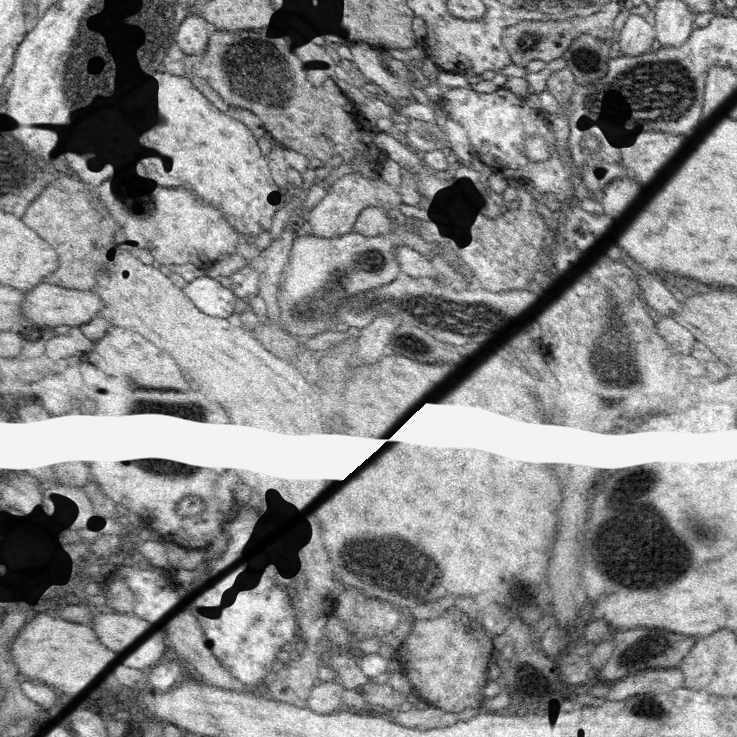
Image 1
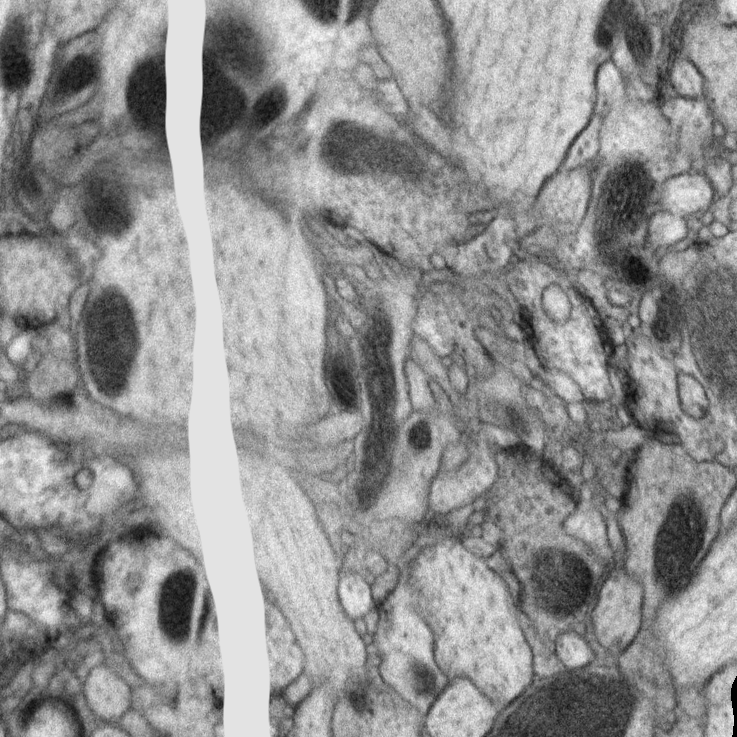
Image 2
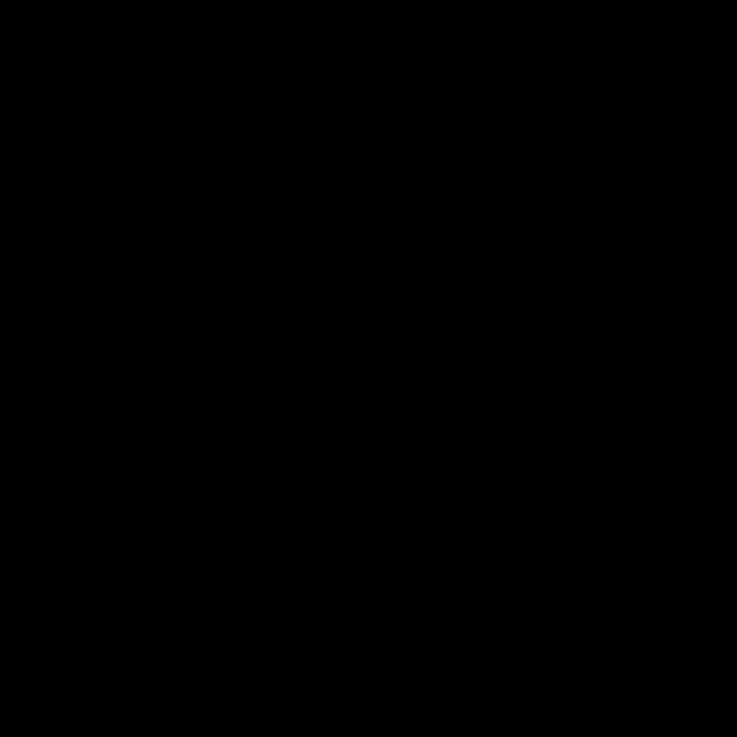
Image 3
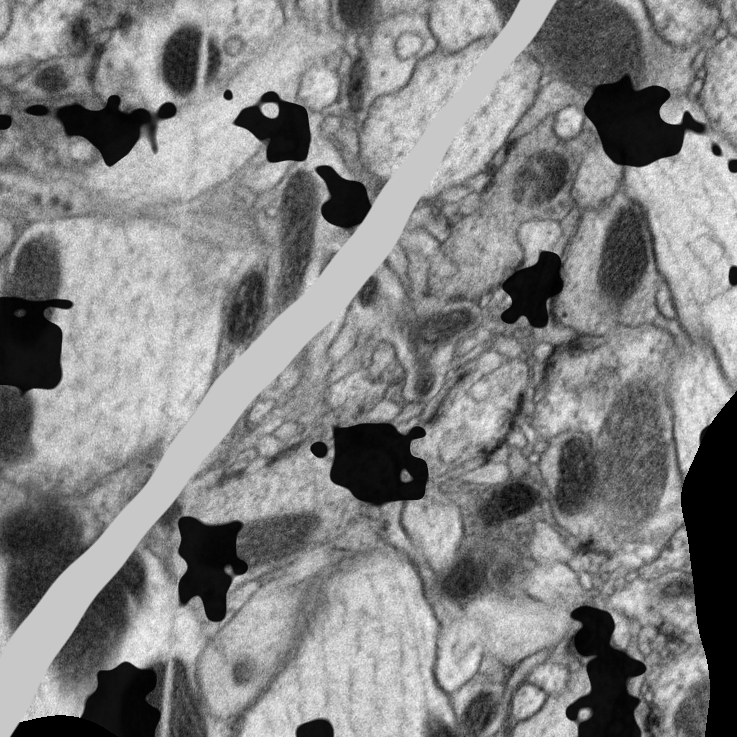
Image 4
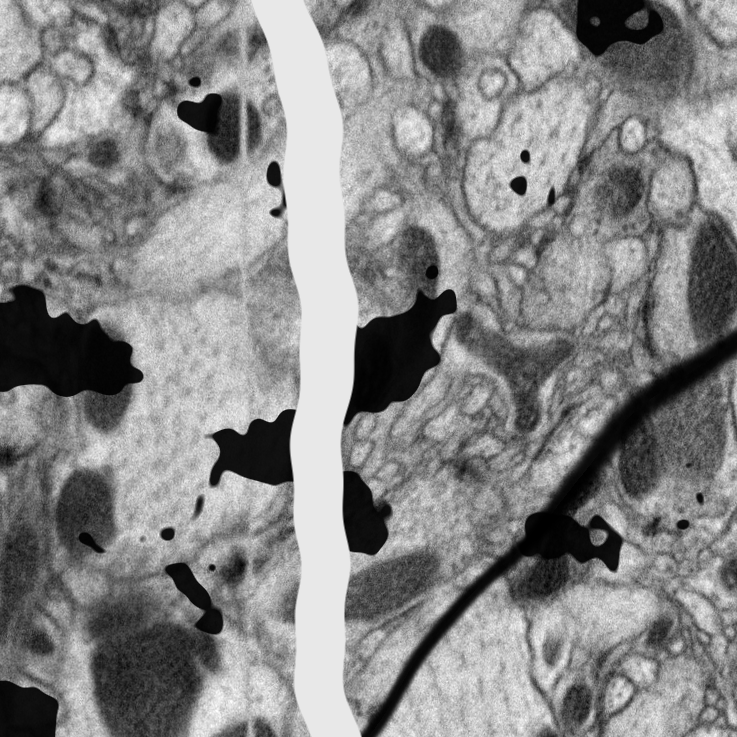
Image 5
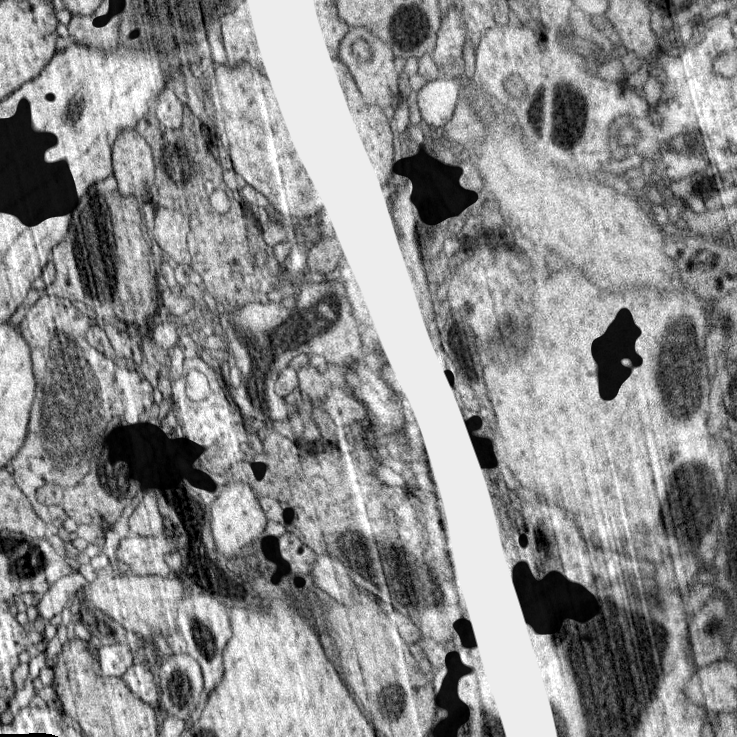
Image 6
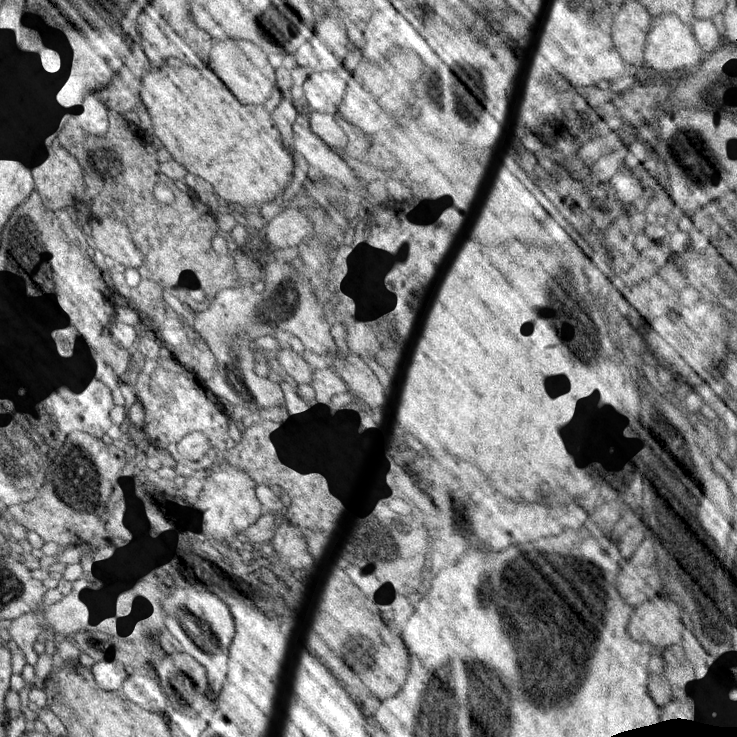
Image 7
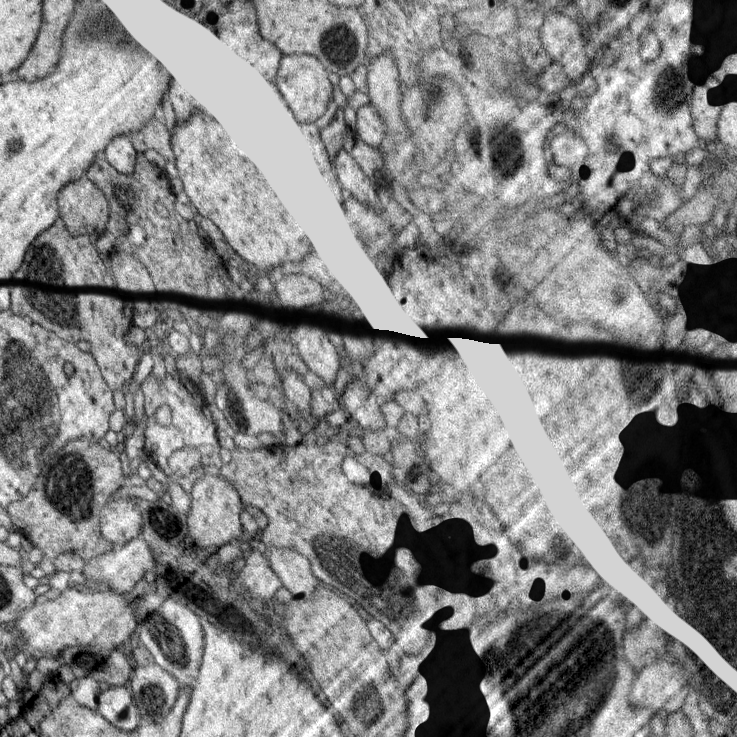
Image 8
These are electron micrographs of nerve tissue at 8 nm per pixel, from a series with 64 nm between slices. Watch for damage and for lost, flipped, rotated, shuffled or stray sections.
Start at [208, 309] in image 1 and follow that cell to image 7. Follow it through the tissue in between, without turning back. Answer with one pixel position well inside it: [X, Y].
[325, 89]

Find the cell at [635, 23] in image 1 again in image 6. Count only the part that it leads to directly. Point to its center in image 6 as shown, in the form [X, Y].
[146, 521]

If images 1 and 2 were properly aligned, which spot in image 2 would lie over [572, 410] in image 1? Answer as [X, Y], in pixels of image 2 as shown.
[280, 183]

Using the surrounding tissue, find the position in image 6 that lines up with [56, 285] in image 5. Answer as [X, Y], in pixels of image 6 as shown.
[732, 275]

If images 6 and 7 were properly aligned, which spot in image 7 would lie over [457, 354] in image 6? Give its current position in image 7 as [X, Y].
[386, 338]

